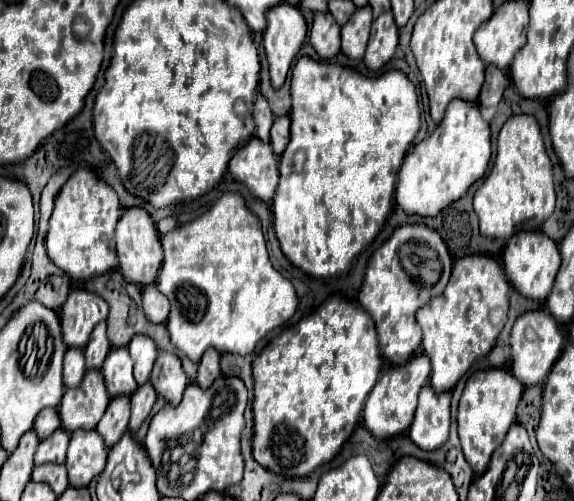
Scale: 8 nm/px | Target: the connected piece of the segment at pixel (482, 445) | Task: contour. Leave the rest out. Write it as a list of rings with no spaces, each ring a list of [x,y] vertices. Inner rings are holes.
[[[507,368],[479,370],[467,380],[463,396],[459,400],[457,426],[465,460],[473,466],[473,472],[477,476],[485,472],[493,450],[503,442],[509,426],[515,422],[515,410],[521,400],[521,394],[521,382],[517,382],[517,378],[513,378],[513,374],[509,374]]]

